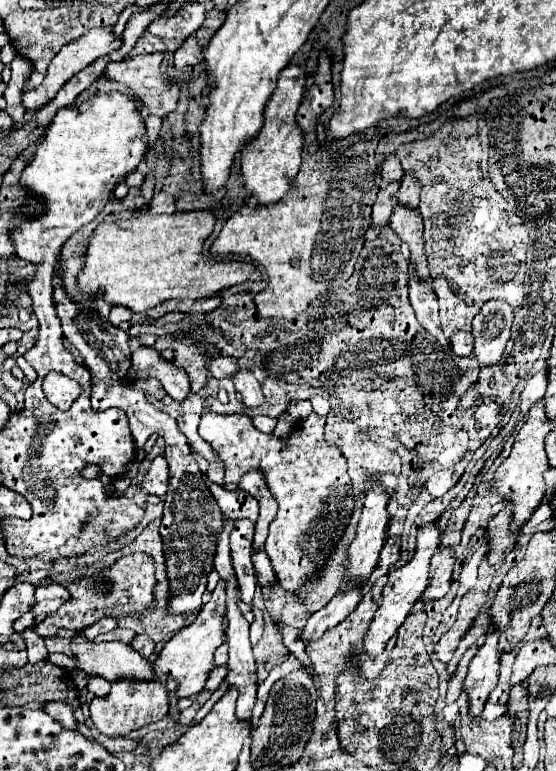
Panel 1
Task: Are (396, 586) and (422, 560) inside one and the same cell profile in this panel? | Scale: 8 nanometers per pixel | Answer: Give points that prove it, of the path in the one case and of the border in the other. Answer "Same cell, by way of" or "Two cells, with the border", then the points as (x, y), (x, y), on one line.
Same cell, by way of (412, 576)

